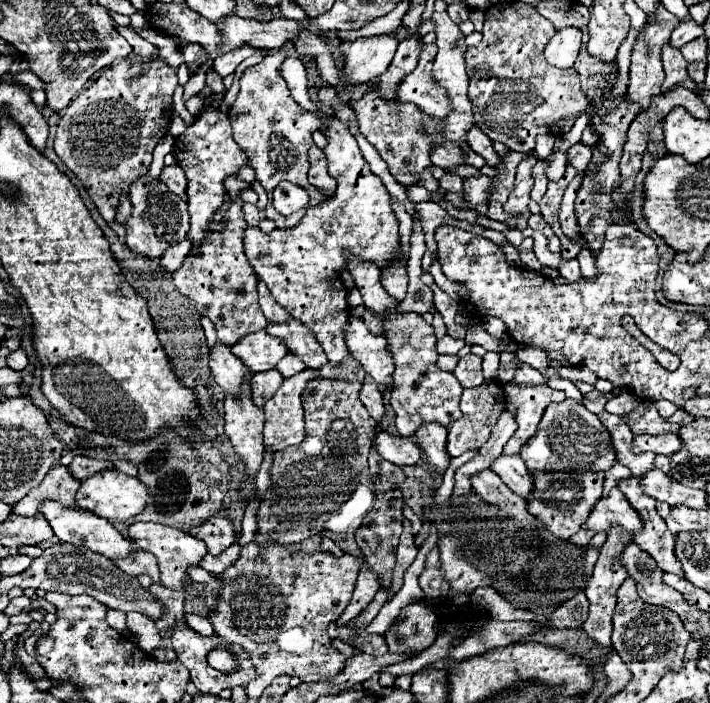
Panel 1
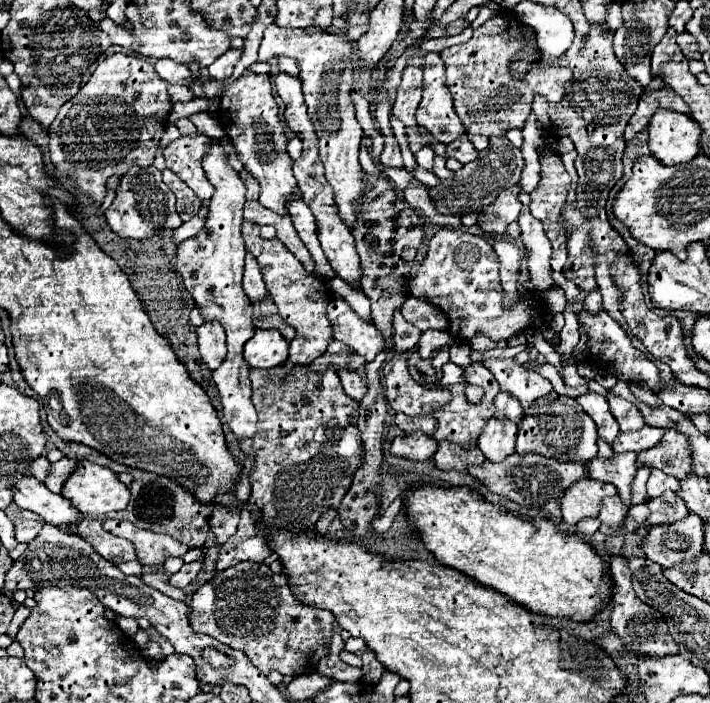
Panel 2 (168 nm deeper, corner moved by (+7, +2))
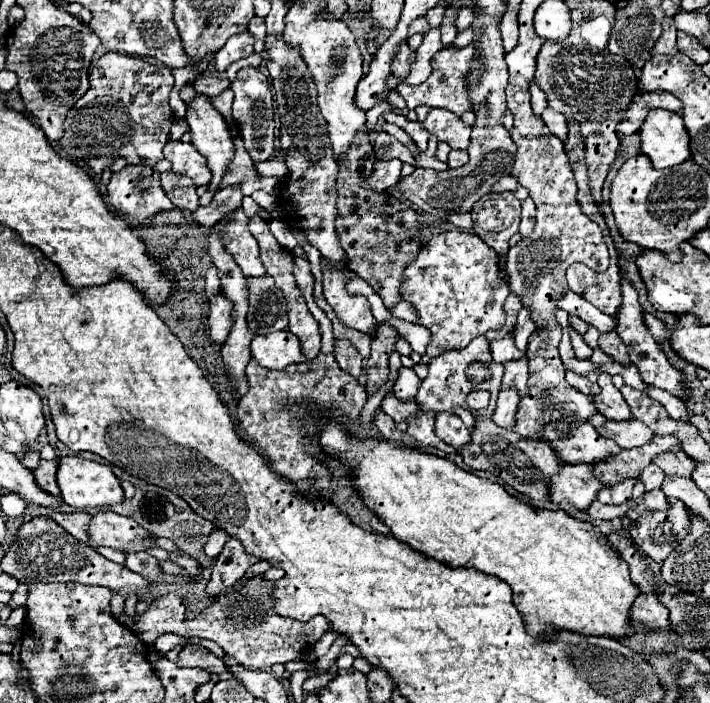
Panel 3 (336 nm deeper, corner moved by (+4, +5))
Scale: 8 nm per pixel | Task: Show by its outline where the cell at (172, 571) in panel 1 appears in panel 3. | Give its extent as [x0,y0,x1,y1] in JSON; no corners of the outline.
[88,511,154,553]

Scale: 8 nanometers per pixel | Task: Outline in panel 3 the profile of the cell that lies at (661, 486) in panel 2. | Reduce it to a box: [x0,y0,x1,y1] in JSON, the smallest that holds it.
[638,465,664,491]

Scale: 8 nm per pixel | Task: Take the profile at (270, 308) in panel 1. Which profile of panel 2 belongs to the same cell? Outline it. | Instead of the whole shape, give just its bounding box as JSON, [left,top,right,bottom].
[243,256,267,302]

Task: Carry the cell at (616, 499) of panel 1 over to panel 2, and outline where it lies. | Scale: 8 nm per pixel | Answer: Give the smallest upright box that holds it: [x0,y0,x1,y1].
[561,480,617,524]

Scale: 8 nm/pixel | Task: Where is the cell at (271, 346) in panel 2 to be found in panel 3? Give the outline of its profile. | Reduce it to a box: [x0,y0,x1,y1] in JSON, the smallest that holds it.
[252,331,302,369]

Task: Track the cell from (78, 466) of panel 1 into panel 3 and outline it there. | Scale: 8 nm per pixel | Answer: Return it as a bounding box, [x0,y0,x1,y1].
[32,459,60,495]

